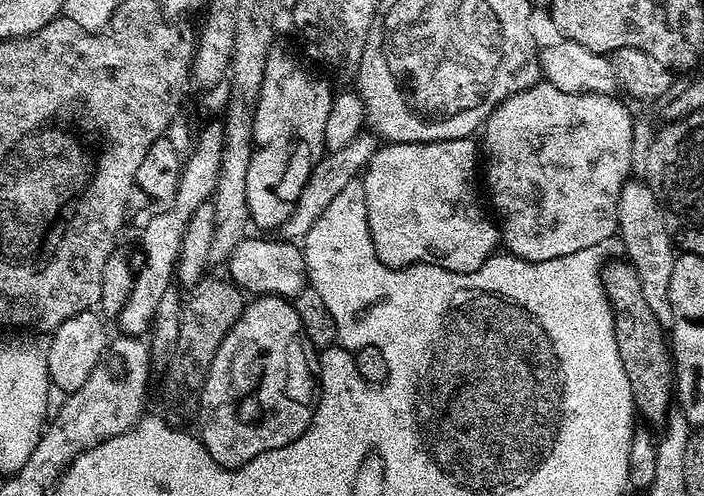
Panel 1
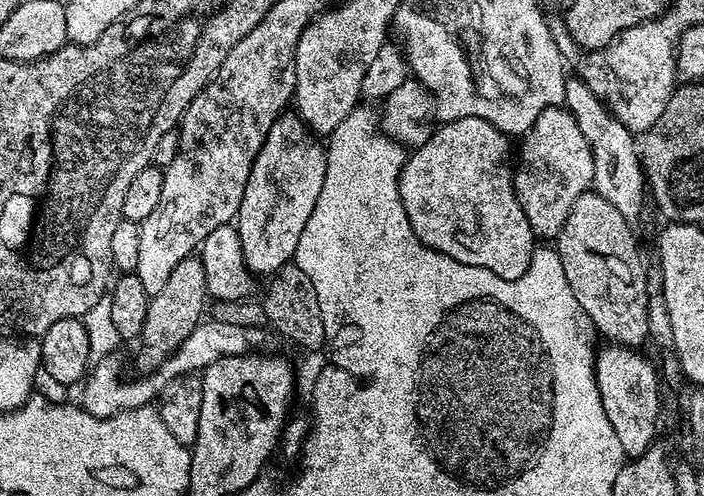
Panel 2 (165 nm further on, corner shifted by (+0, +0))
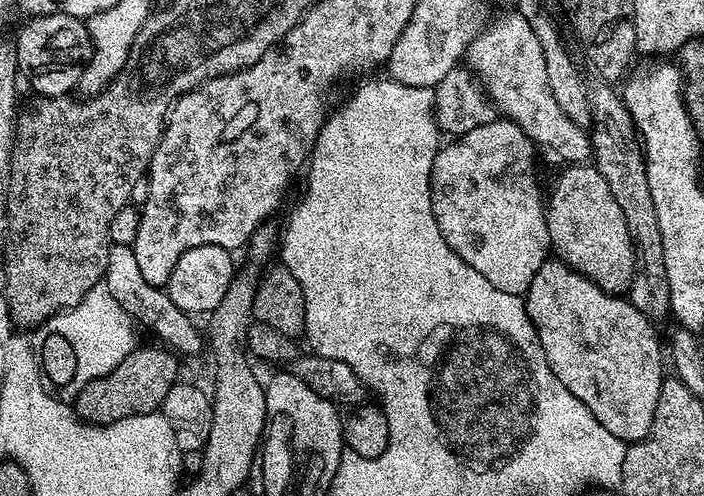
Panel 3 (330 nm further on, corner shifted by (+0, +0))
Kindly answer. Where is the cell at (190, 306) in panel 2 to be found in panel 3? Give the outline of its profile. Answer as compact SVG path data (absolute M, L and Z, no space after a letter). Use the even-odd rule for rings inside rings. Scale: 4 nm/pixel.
M137 347L119 366L110 370L110 374L94 378L94 382L79 389L74 399L76 415L90 424L113 424L122 418L145 416L148 412L157 411L167 392L177 382L181 363L171 351L160 348Z

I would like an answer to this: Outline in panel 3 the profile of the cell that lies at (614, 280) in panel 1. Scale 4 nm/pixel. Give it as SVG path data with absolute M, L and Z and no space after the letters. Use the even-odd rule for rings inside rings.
M581 162L568 164L565 172L556 180L552 188L552 197L546 200L546 215L548 217L548 243L551 251L565 264L570 265L575 272L581 272L594 286L603 292L624 294L629 291L633 276L636 273L635 248L627 229L625 215L610 194L610 187L602 174L591 163Z

